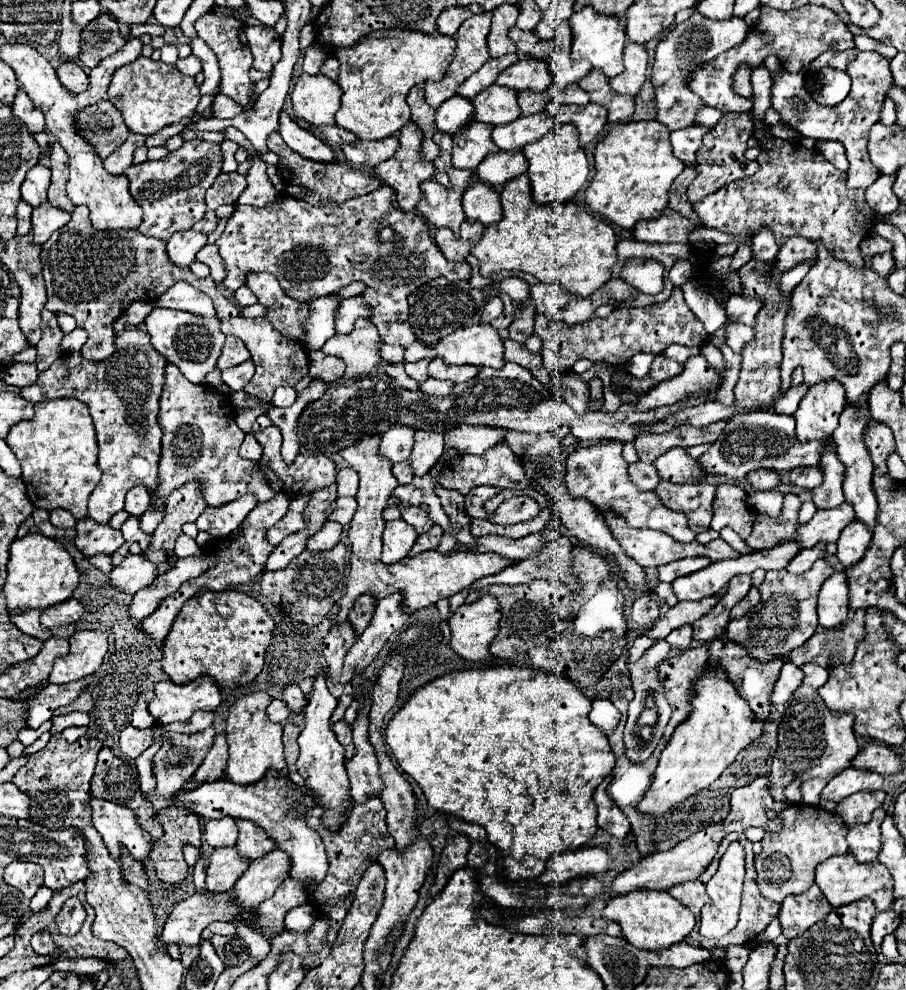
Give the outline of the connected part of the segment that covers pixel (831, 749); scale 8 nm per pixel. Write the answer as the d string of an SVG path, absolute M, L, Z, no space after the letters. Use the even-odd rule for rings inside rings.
M816 664L802 666L806 678L800 688L792 694L790 702L784 706L784 716L778 726L778 750L774 754L772 770L770 770L770 792L780 800L786 802L784 790L786 784L792 780L808 780L808 778L822 778L832 780L842 770L852 764L852 758L858 754L858 742L852 730L854 716L834 716L826 704L818 696L818 688L822 682L828 680L828 670Z

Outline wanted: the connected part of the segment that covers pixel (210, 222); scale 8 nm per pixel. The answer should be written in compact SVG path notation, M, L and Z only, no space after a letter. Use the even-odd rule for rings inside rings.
M208 210L204 214L204 218L192 226L192 230L204 232L204 234L210 234L214 228L216 228L216 214L214 214L214 210Z

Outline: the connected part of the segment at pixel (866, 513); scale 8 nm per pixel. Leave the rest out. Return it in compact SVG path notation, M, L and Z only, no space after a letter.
M862 400L862 404L858 408L846 406L844 412L842 412L842 416L840 416L840 426L832 434L832 440L836 444L836 456L838 456L838 460L846 468L846 474L844 474L846 502L854 506L854 512L856 512L858 520L862 520L870 528L874 528L876 510L878 510L878 502L876 502L876 496L872 492L872 470L874 470L874 466L872 466L872 460L868 456L866 446L862 444L862 430L864 430L864 426L866 426L868 420L870 420L870 412L868 412L866 400Z

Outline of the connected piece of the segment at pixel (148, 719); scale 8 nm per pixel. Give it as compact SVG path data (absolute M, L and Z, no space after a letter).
M148 690L148 692L144 692L144 694L140 696L140 700L136 702L134 712L132 712L132 724L134 724L136 728L152 728L152 726L154 726L154 718L152 718L150 712L148 712L148 704L150 704L152 696L154 696L154 692Z

